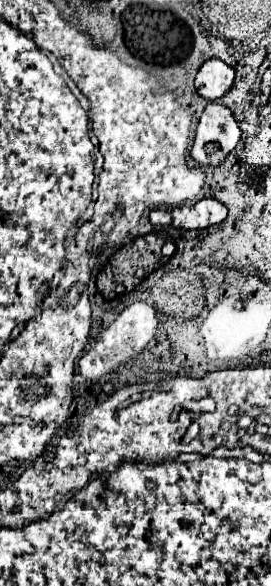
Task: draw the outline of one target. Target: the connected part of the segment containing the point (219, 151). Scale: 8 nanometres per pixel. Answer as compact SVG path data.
M210 101L202 111L192 143L192 157L204 167L218 167L240 141L240 127L232 111L216 101Z

